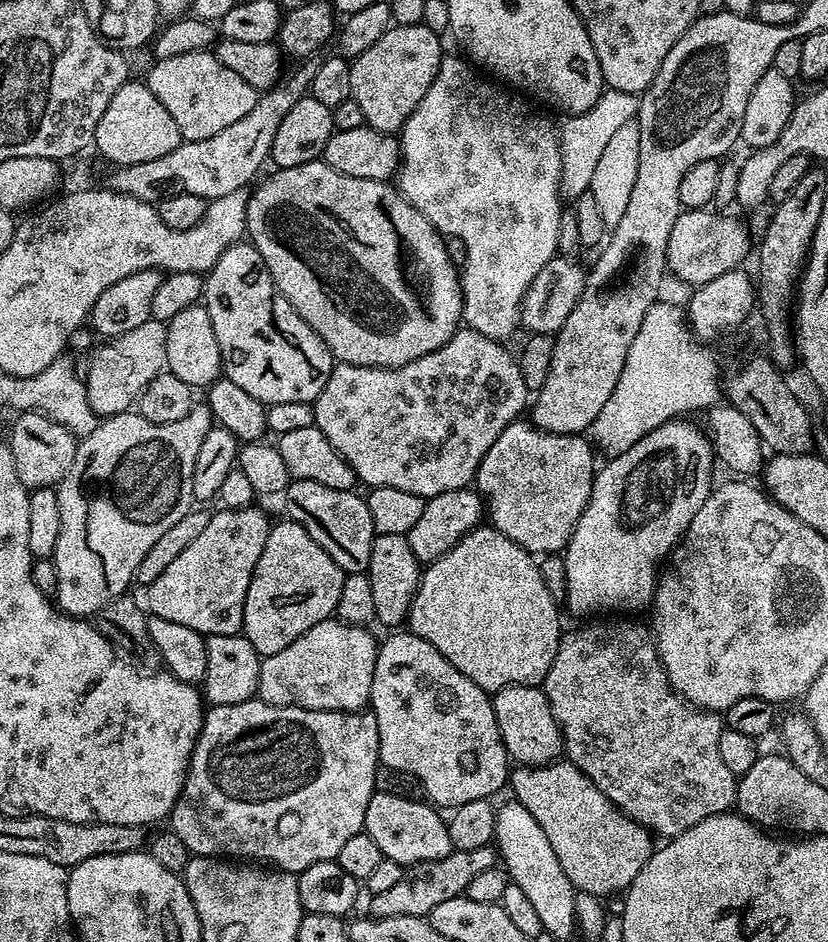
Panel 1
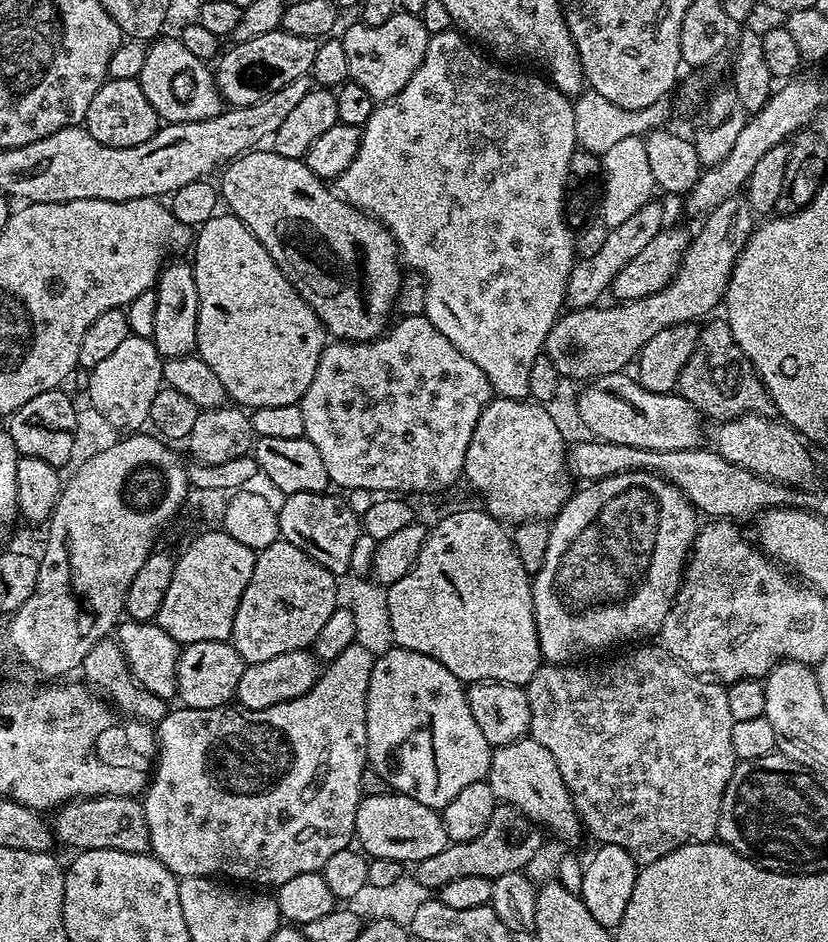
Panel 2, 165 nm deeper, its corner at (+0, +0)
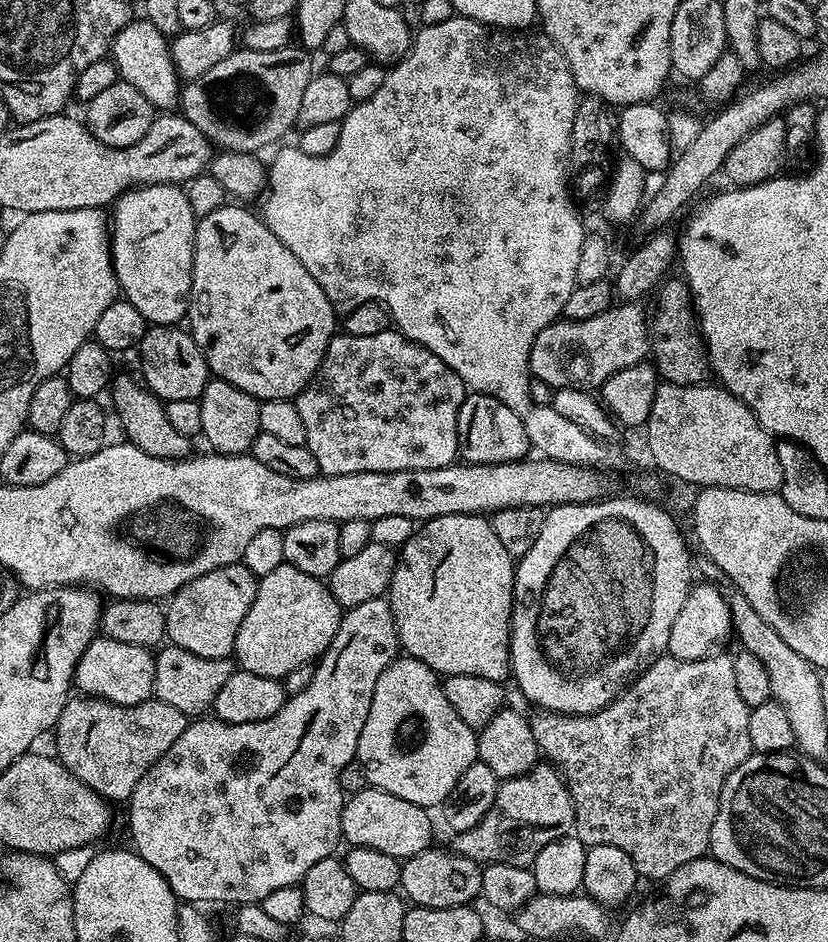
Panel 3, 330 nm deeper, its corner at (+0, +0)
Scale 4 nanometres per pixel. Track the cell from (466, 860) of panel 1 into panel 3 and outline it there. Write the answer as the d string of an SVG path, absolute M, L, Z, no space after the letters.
M537 762L520 776L500 780L498 794L494 794L494 806L486 810L486 818L470 830L455 833L450 848L481 866L509 864L526 868L534 862L542 846L569 835L575 826L572 795L563 776L551 764Z

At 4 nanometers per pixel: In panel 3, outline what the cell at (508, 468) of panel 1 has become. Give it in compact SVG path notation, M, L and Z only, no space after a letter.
M479 394L465 395L458 410L458 446L459 459L465 464L504 464L508 460L523 460L530 452L526 429L518 414L510 406L502 406L498 398Z

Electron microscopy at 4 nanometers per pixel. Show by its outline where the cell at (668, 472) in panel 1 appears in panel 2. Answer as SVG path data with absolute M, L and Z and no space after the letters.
M623 472L608 476L604 480L597 480L584 486L584 489L573 491L568 497L562 510L550 524L550 546L546 546L546 562L532 576L532 597L534 598L534 622L538 630L541 657L550 664L570 664L579 661L579 656L587 652L600 652L603 648L612 648L623 640L640 642L645 638L652 638L659 633L666 622L666 614L670 614L670 606L680 589L680 582L684 575L684 566L694 547L698 531L698 513L682 493L669 480L663 480L655 472Z

